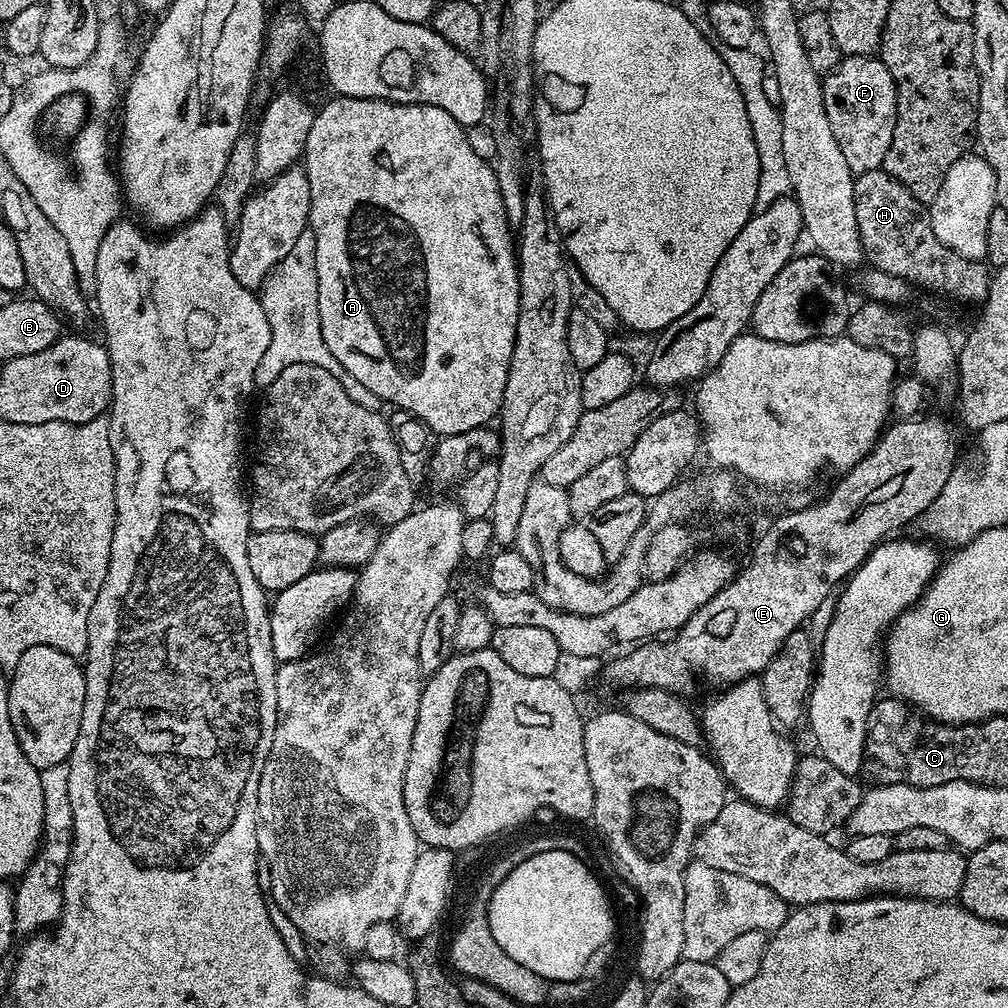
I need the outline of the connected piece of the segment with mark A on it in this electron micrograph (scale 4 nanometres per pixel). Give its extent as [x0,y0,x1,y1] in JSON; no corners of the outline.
[302,96,520,436]

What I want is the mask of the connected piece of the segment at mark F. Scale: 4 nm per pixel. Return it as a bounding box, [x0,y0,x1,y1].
[822,56,896,174]

